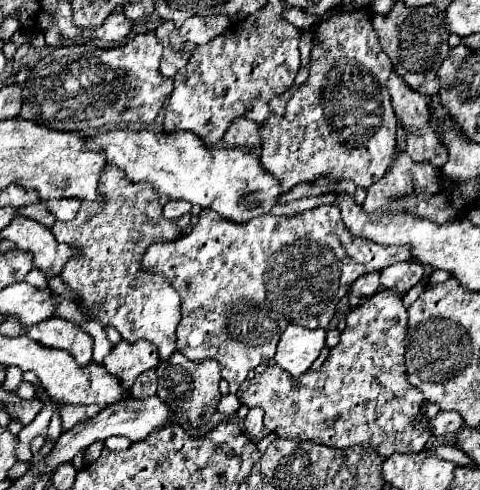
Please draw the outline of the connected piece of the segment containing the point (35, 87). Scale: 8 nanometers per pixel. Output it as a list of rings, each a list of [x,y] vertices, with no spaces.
[[[152,31],[136,35],[126,45],[114,49],[96,49],[90,45],[70,45],[52,49],[34,65],[30,77],[22,87],[20,117],[58,131],[102,129],[118,123],[152,123],[174,89],[174,81],[162,77],[162,73],[158,71],[160,57],[162,45],[156,39],[156,33]]]

